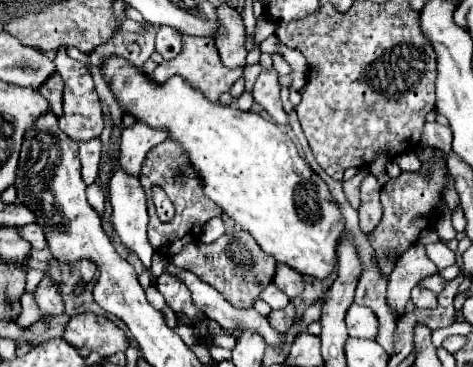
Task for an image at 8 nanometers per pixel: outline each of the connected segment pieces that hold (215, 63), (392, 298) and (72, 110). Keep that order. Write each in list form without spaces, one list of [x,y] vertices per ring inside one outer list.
[[[180,34],[182,36],[182,50],[176,58],[168,60],[168,62],[162,62],[154,72],[152,72],[152,78],[156,80],[166,80],[168,76],[174,76],[174,74],[180,74],[184,76],[192,86],[200,88],[208,100],[218,100],[218,96],[222,92],[230,92],[232,84],[242,76],[244,68],[226,68],[220,60],[220,54],[214,46],[214,40],[212,38],[206,38],[206,36],[186,36],[186,34]]]
[[[416,242],[410,250],[406,250],[398,258],[394,272],[388,276],[388,294],[386,294],[386,302],[396,316],[402,316],[402,312],[406,312],[406,306],[410,302],[410,290],[418,284],[418,280],[434,272],[438,270],[428,260],[422,242]]]
[[[64,48],[58,50],[56,58],[56,72],[62,76],[64,80],[64,96],[62,96],[62,114],[58,118],[58,128],[62,132],[66,132],[72,140],[80,142],[80,140],[90,140],[94,136],[100,136],[102,128],[104,128],[104,120],[102,120],[102,104],[96,96],[94,90],[94,82],[92,76],[88,72],[86,66],[82,66],[78,60],[72,60]]]

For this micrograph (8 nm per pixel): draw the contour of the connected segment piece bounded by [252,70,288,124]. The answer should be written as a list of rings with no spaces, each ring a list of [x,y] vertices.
[[[276,70],[272,72],[262,72],[252,88],[254,100],[278,122],[278,124],[288,124],[288,116],[282,108],[280,102],[280,84],[278,84],[278,74]]]

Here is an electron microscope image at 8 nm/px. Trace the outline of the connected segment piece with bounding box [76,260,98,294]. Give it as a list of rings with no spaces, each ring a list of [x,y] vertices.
[[[80,260],[80,272],[82,272],[82,278],[80,278],[78,288],[76,288],[78,294],[82,292],[82,286],[94,278],[94,274],[98,272],[98,266],[92,260]]]

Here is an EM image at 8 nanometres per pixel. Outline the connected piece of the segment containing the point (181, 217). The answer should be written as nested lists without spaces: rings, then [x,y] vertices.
[[[164,140],[146,154],[146,164],[142,166],[140,184],[146,194],[150,194],[152,184],[160,184],[166,190],[172,204],[176,206],[174,218],[170,222],[162,222],[160,218],[156,218],[152,198],[148,196],[148,216],[150,216],[148,240],[156,252],[162,252],[166,256],[178,254],[186,242],[198,242],[200,240],[198,234],[202,232],[202,226],[210,218],[222,214],[222,208],[218,208],[210,198],[202,196],[202,192],[198,192],[198,176],[194,176],[194,170],[190,168],[190,164],[186,164],[186,156],[182,156],[182,150],[178,150],[178,146],[172,140]]]

